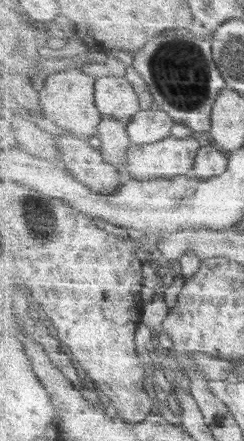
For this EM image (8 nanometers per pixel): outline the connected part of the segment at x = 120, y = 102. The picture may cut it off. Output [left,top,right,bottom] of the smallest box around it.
[96,71,141,124]

